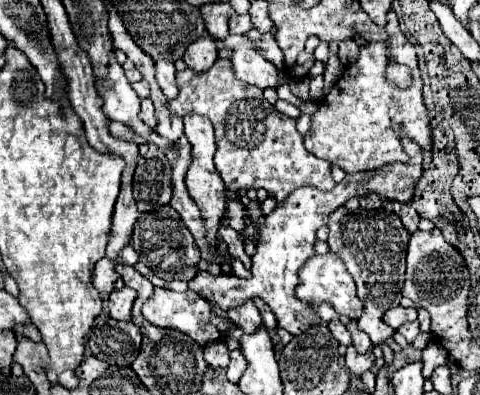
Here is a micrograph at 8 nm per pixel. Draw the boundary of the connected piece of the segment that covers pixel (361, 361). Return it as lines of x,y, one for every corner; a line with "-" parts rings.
348,346
348,352
346,352
346,356
344,356
344,360
346,360
346,368
352,372
352,374
362,374
362,372
366,372
366,370
370,370
372,366
374,366
374,354
372,354
372,350
368,350
366,354
358,354
356,352
356,348
354,346

